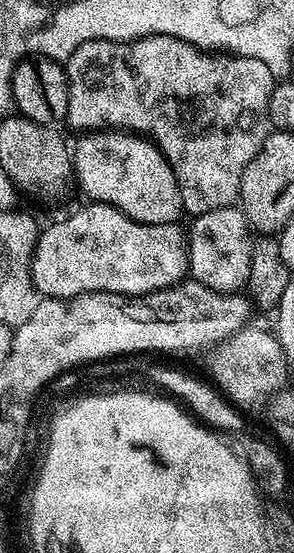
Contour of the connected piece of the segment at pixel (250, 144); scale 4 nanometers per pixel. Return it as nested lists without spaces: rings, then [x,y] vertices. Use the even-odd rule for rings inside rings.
[[[151,34],[145,38],[136,38],[132,42],[90,40],[66,59],[66,69],[68,72],[67,125],[72,125],[76,130],[84,130],[80,132],[131,132],[133,135],[143,136],[154,142],[166,156],[184,197],[184,209],[192,216],[210,212],[214,208],[233,205],[239,199],[240,187],[244,185],[244,169],[250,164],[250,160],[254,160],[254,156],[258,156],[262,144],[266,144],[268,135],[274,129],[270,120],[270,92],[276,86],[277,79],[273,78],[270,68],[266,68],[262,60],[205,52],[197,46],[190,45],[186,40],[178,40],[174,36],[165,34]]]

